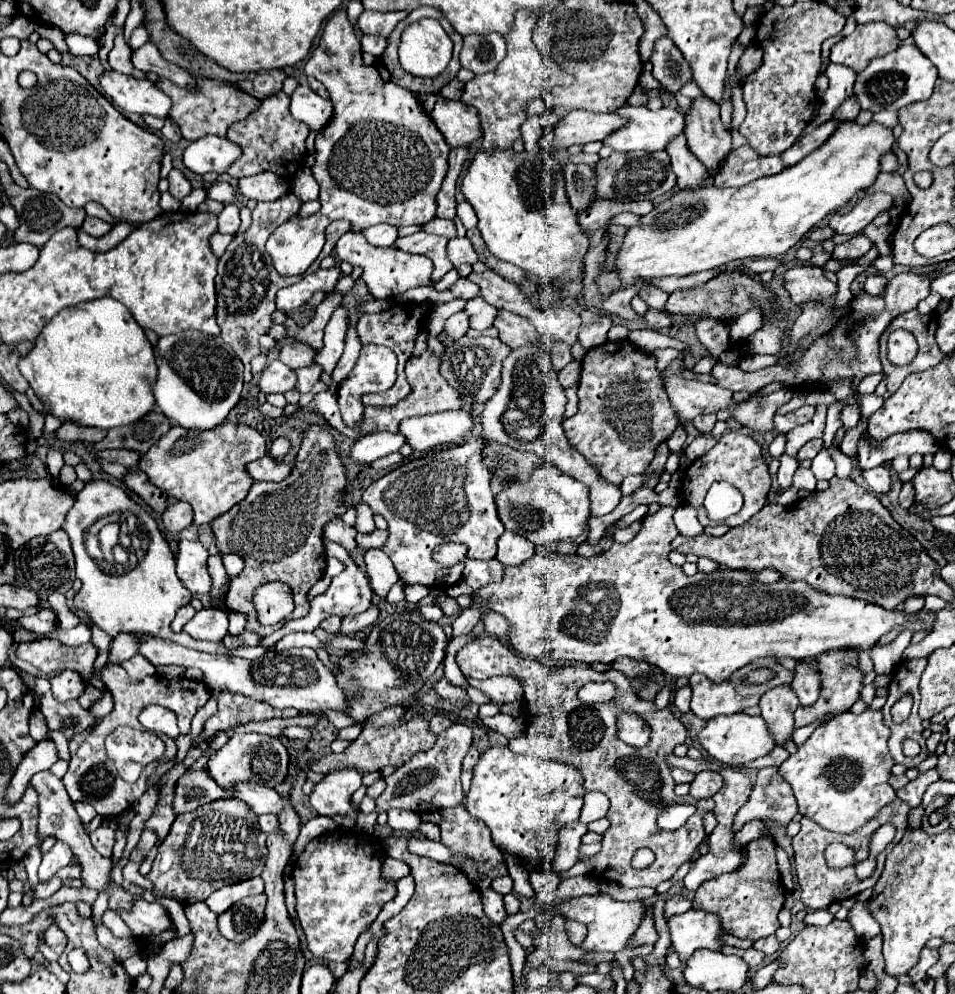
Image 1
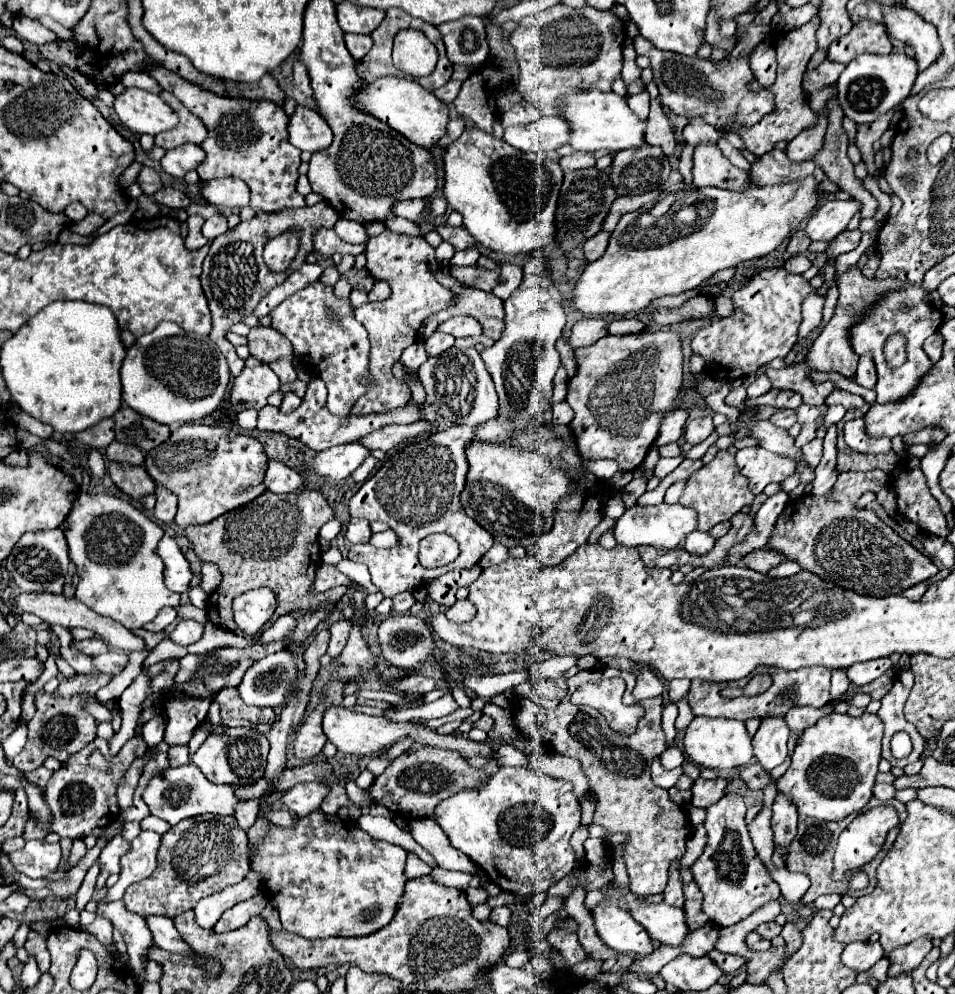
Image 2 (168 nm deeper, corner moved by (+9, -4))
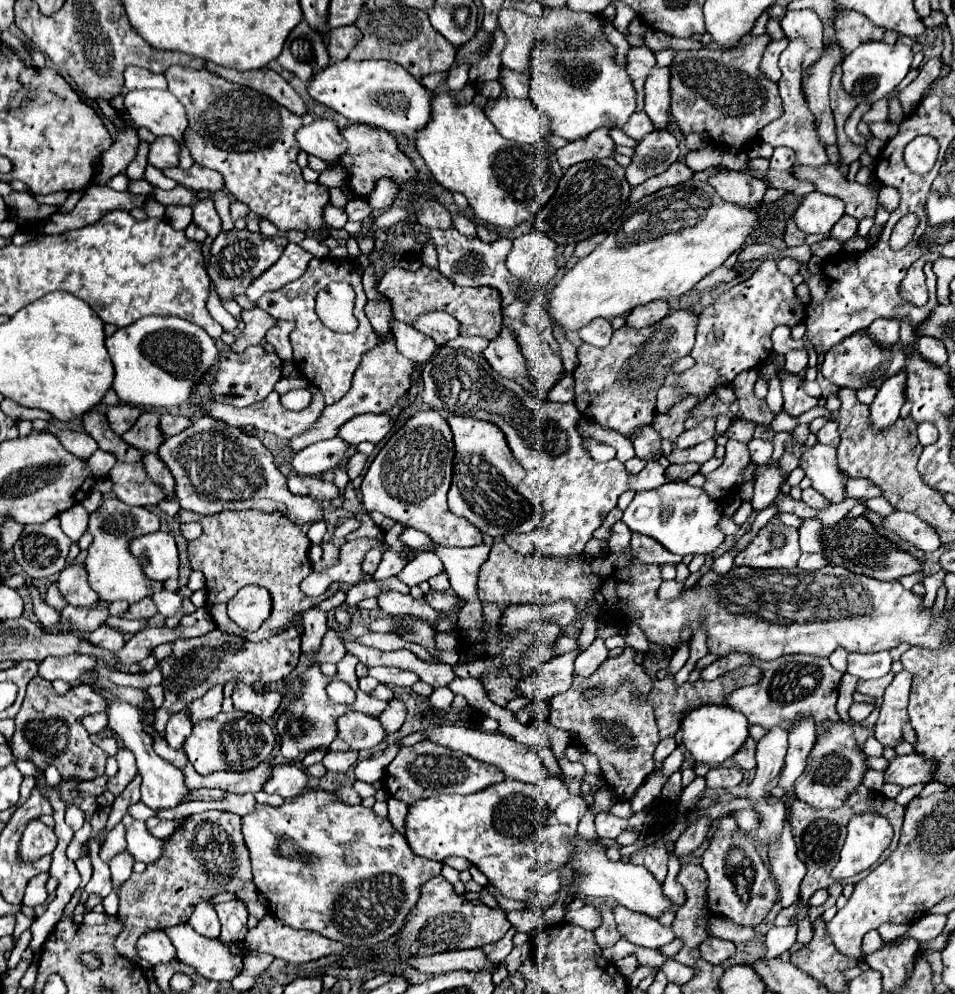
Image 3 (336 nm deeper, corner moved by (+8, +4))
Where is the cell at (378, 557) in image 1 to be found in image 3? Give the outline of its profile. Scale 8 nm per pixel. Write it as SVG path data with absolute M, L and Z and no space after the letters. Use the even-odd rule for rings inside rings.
M347 654L339 664L337 664L337 674L335 676L325 676L321 672L319 666L311 666L305 674L301 674L301 692L299 696L283 710L283 714L279 716L277 720L277 732L281 736L281 752L287 760L295 760L297 756L313 750L313 748L321 748L321 746L329 746L333 742L333 736L335 736L335 720L337 716L341 716L343 712L347 712L347 704L335 704L327 698L325 694L325 686L331 682L331 680L343 680L347 682L355 694L357 694L357 700L353 704L353 710L359 710L359 712L365 712L365 714L371 714L371 716L379 716L389 702L381 702L381 700L375 700L371 698L369 694L361 692L359 686L357 686L357 676L355 676L355 666L357 666L359 658L353 656L353 654Z

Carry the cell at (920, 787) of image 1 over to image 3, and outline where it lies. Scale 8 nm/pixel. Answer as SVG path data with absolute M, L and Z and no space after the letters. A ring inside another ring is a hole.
M867 770L867 772L865 772L865 778L863 778L863 784L865 784L869 790L881 790L881 788L883 788L883 784L885 784L883 772Z

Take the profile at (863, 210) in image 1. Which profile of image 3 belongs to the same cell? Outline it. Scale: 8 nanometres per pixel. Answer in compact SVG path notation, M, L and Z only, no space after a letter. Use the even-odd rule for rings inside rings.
M811 192L807 198L803 198L793 220L805 234L829 234L843 214L843 200L821 192Z

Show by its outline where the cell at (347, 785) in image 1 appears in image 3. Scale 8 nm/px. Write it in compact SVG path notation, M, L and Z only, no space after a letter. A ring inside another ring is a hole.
M291 764L275 766L271 780L265 784L263 790L267 794L279 794L285 800L293 800L293 798L301 796L305 790L309 790L307 774L303 768L291 766Z

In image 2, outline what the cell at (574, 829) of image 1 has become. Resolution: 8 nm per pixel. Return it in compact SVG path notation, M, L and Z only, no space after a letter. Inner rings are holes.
M587 793L579 801L581 807L581 825L589 825L593 820L595 803L590 793Z

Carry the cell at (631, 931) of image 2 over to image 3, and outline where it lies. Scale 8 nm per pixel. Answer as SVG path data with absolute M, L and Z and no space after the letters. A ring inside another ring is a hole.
M615 906L613 916L619 934L633 944L661 948L675 938L669 926L661 926L659 920L649 920L649 916L641 916L639 912L629 912L629 908Z

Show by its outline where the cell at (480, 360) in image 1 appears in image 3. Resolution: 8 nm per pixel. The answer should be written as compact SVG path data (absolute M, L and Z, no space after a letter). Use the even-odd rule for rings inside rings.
M441 346L431 362L427 362L423 368L421 398L437 412L491 422L505 434L513 456L527 470L527 486L543 502L543 522L539 528L529 534L505 536L505 542L519 554L577 556L591 540L593 530L597 530L603 518L617 506L617 498L625 490L653 490L669 482L659 462L649 462L635 476L627 474L619 460L605 464L595 462L581 446L581 438L575 428L581 416L577 414L573 402L547 402L539 408L539 402L517 382L497 376L497 372L489 368L483 354Z

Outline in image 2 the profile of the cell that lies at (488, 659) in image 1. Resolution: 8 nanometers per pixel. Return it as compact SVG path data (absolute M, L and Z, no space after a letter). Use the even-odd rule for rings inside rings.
M616 668L602 670L580 670L576 676L568 678L568 694L564 704L560 702L554 710L546 710L542 706L532 704L530 700L520 700L522 708L536 708L536 722L530 728L524 728L524 734L534 736L538 742L552 746L558 754L580 760L582 770L590 778L590 792L596 800L594 824L604 826L606 830L626 832L630 842L626 844L624 862L630 876L630 890L638 896L660 894L666 888L668 866L672 860L680 858L686 850L686 840L690 836L690 822L682 806L672 804L668 792L658 788L650 778L650 766L656 756L666 750L664 730L660 726L662 720L662 696L654 696L650 700L640 702L646 710L644 718L638 722L636 732L632 736L620 736L614 732L606 718L592 708L572 706L570 694L584 684L586 680L602 680L610 676L620 676L626 680L626 704L634 704L632 690L636 686L636 676L630 672L622 672Z

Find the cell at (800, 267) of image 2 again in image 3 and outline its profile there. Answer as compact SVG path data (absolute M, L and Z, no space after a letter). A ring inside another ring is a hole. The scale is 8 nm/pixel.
M781 258L779 262L777 262L777 268L781 270L781 272L785 272L787 276L793 276L793 274L797 274L799 270L801 270L801 262L799 260L795 260L795 258Z

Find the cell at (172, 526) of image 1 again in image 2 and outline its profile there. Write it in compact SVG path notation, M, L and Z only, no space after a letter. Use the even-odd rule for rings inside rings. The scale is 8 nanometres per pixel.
M156 486L154 494L156 494L154 516L164 524L172 524L176 516L176 496L168 492L168 488L160 488L160 486Z

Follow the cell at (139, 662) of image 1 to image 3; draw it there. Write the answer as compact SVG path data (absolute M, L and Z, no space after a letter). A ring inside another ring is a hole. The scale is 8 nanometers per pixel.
M69 654L69 656L49 656L49 660L43 660L39 664L39 674L53 682L57 678L65 680L65 682L75 682L77 676L81 676L83 672L87 672L89 668L95 668L99 664L97 656L87 656L87 654Z

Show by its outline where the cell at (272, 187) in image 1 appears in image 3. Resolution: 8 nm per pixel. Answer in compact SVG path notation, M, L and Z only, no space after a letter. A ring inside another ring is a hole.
M193 164L189 170L181 170L181 168L167 168L163 172L167 178L173 178L177 184L185 186L185 188L191 188L195 192L201 192L201 190L223 190L225 188L225 180L219 172L215 170L209 170L205 166L199 166L199 164Z

